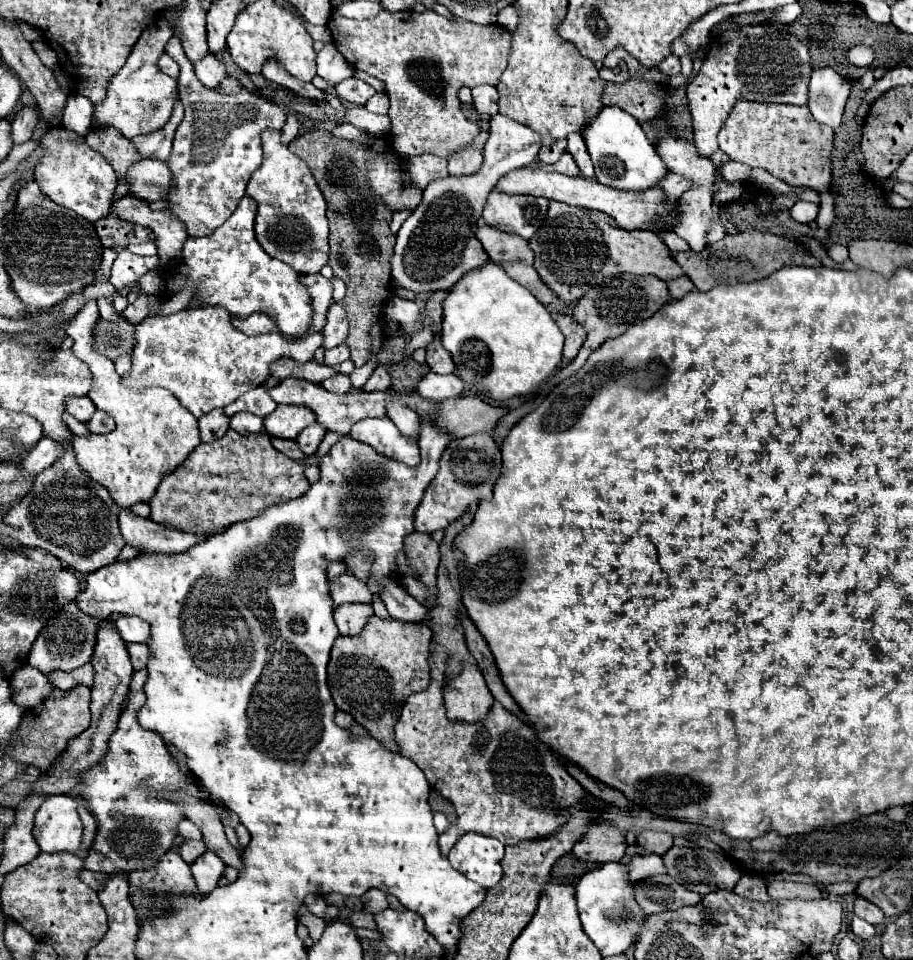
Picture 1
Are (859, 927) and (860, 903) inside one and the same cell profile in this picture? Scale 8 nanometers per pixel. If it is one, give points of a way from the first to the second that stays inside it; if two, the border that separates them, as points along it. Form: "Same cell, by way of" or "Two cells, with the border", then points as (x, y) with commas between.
Two cells, with the border (855, 915), (860, 916), (861, 918), (863, 918), (863, 920), (869, 922), (869, 924), (873, 924), (873, 926), (876, 926), (880, 929)

